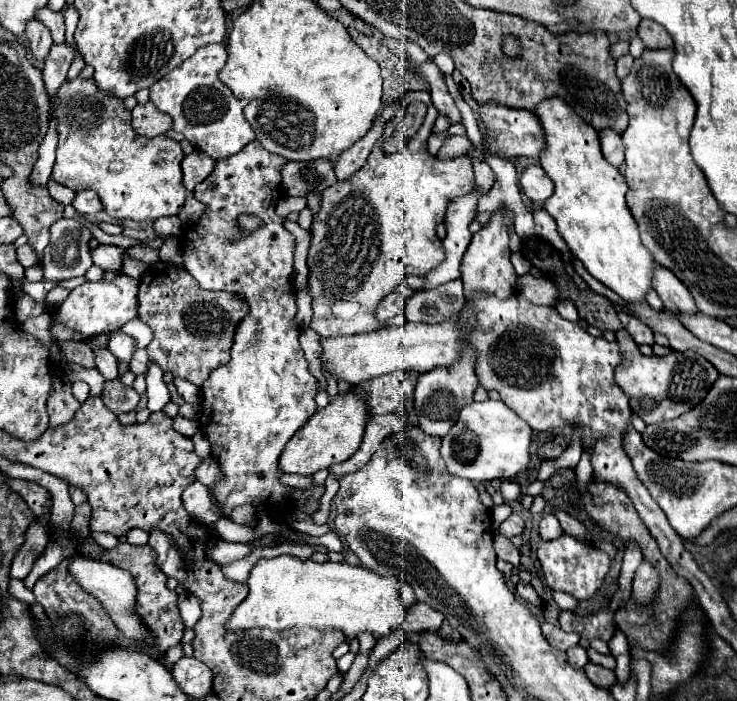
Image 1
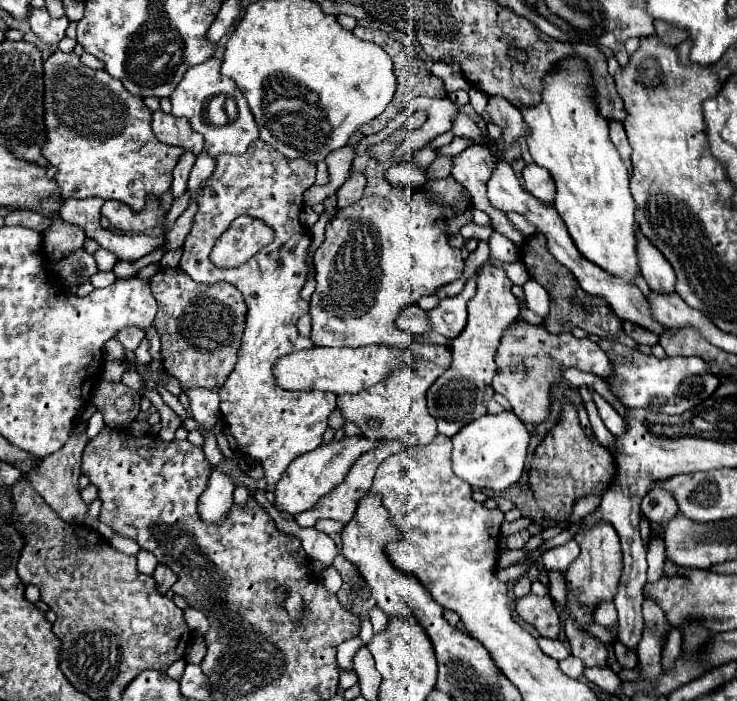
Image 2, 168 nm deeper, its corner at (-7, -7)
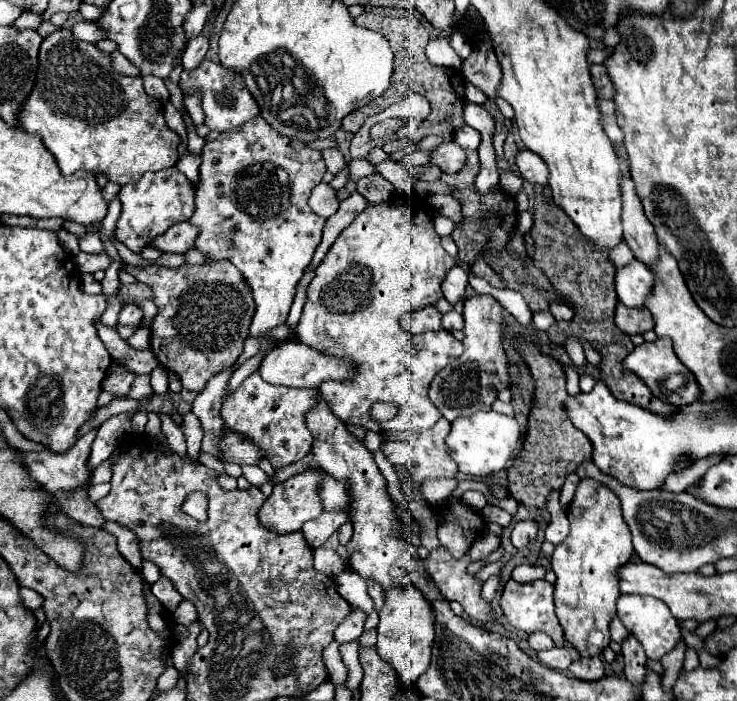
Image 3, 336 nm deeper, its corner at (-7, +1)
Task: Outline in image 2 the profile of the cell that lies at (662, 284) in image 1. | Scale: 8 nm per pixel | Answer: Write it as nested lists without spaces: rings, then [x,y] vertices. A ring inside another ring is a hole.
[[[638,232],[638,262],[640,272],[652,292],[656,294],[674,294],[676,292],[676,274],[668,260]]]

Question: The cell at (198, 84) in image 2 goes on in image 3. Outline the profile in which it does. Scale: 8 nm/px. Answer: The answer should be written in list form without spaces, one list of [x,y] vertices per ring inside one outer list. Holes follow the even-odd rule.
[[[204,60],[196,70],[192,72],[182,72],[182,80],[180,80],[180,88],[182,92],[188,90],[200,90],[202,94],[202,108],[206,112],[206,126],[210,130],[232,130],[232,126],[240,126],[244,124],[248,118],[254,118],[256,114],[260,114],[260,108],[256,104],[256,100],[252,98],[252,94],[248,92],[244,78],[240,74],[236,74],[230,68],[224,68],[218,62],[208,62]]]

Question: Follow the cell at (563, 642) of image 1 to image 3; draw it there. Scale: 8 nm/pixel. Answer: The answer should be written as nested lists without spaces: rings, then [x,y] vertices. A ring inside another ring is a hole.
[[[536,632],[536,634],[528,636],[528,644],[530,644],[530,648],[532,648],[534,652],[546,650],[546,648],[554,648],[554,642],[552,642],[552,638],[544,636],[542,632]]]

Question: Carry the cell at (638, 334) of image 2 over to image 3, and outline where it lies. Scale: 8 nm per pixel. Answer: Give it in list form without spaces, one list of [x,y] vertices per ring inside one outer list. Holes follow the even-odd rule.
[[[624,304],[616,306],[616,326],[626,334],[644,334],[654,328],[652,316],[644,308],[628,308]]]

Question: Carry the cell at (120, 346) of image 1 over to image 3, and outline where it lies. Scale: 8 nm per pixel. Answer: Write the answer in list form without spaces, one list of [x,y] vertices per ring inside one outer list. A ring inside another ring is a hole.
[[[124,304],[122,306],[122,310],[120,310],[120,314],[118,314],[118,322],[120,324],[128,324],[128,326],[138,326],[138,322],[142,320],[142,310],[140,308],[136,308],[134,304]]]

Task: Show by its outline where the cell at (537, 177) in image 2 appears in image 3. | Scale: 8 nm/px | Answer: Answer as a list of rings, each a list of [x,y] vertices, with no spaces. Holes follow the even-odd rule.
[[[520,150],[516,154],[516,166],[518,166],[518,172],[524,180],[528,180],[532,184],[546,184],[548,182],[548,168],[538,154],[534,154],[530,150]]]

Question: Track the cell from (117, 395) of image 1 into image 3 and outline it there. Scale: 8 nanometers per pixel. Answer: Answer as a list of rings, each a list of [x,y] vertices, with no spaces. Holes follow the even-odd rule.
[[[110,366],[108,376],[102,382],[102,388],[106,392],[112,392],[116,398],[122,398],[128,394],[132,380],[136,378],[136,374],[132,374],[130,370],[126,370],[124,366]]]

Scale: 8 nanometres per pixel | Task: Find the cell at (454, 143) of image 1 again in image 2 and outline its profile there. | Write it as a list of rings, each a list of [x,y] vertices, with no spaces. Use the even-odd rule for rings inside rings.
[[[440,156],[428,166],[428,178],[448,178],[452,170],[452,156]]]

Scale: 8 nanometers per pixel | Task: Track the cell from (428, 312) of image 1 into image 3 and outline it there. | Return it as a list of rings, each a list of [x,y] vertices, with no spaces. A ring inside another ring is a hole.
[[[452,310],[452,312],[444,314],[444,318],[442,318],[442,326],[444,326],[444,330],[454,332],[454,330],[462,330],[464,322],[462,322],[462,316],[460,316],[456,310]]]

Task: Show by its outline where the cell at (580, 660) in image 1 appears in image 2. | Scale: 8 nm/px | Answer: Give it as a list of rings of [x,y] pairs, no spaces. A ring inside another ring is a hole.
[[[568,656],[568,658],[564,658],[560,662],[560,670],[570,678],[578,678],[580,680],[584,676],[584,662],[580,658],[576,658],[576,656]]]

